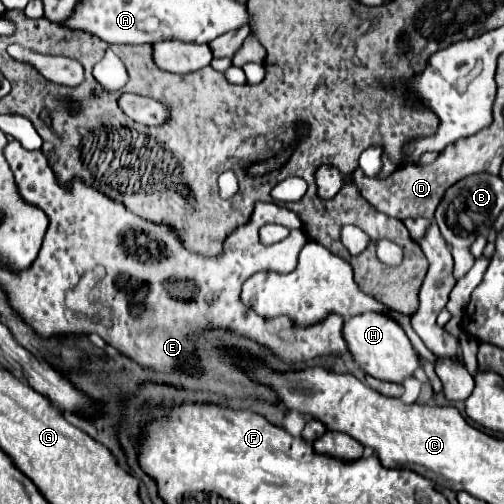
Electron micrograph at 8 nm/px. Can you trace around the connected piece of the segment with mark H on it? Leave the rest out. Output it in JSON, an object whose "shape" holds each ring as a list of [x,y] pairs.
{"shape":[[[365,312],[351,318],[349,322],[345,322],[343,336],[349,344],[349,352],[353,354],[353,358],[357,358],[363,370],[373,378],[379,378],[385,382],[403,382],[405,378],[413,376],[415,370],[419,370],[423,364],[423,358],[413,348],[405,330],[385,314]]]}

